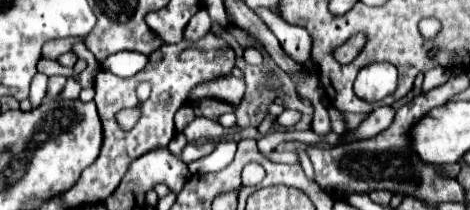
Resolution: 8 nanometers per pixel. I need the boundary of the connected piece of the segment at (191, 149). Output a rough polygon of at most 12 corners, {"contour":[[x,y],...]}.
{"contour":[[214,141],[188,143],[182,151],[182,161],[192,163],[210,155]]}

